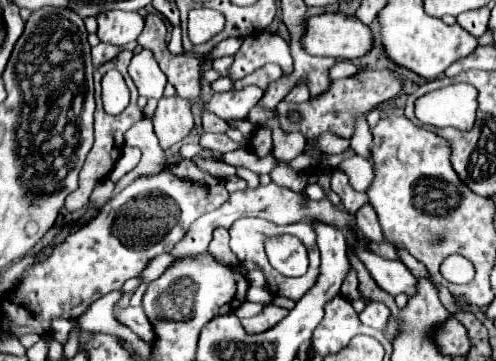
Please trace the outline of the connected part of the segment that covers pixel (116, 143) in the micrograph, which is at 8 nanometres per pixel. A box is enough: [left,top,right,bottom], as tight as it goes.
[66,50,144,212]

